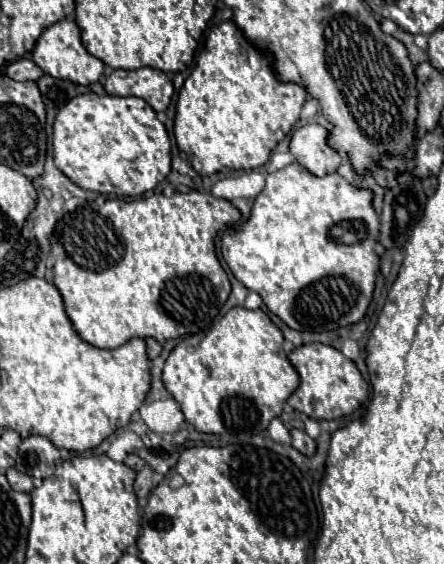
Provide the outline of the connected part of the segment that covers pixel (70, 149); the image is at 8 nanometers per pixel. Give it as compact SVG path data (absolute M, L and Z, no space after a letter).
M76 95L54 119L54 165L78 187L136 197L152 191L170 173L170 139L154 109L138 97Z

